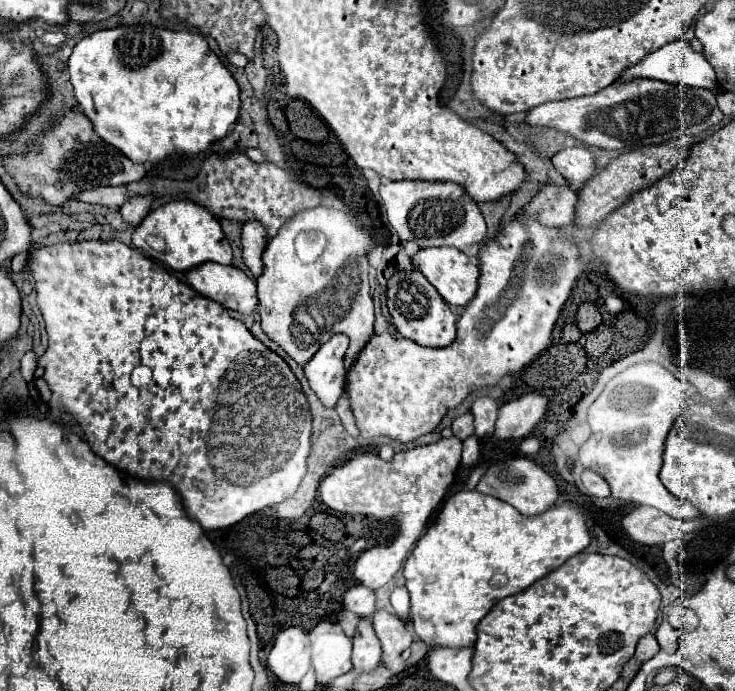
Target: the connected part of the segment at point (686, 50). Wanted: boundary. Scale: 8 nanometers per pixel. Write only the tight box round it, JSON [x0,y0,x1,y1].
[621,39,717,89]

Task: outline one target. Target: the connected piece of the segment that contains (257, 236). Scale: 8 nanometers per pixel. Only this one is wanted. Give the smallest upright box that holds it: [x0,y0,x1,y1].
[241,219,267,277]

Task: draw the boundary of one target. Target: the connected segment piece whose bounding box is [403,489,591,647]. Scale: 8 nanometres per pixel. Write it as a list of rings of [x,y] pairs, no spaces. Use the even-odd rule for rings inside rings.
[[[463,489],[463,491],[453,493],[453,495],[443,503],[443,507],[439,509],[439,515],[437,515],[437,517],[431,521],[431,525],[427,527],[427,533],[419,539],[417,547],[415,547],[413,553],[409,555],[409,559],[407,559],[407,563],[405,563],[405,569],[403,569],[405,579],[407,579],[405,587],[407,587],[409,593],[411,593],[411,623],[413,623],[415,633],[417,633],[419,639],[425,641],[427,645],[441,645],[441,647],[473,647],[473,645],[475,645],[475,639],[477,639],[475,629],[477,629],[479,621],[491,611],[491,607],[493,607],[497,601],[501,601],[501,599],[505,599],[505,597],[509,597],[509,595],[517,595],[519,591],[525,591],[525,589],[527,589],[529,585],[533,585],[537,579],[541,579],[541,577],[545,577],[547,573],[551,573],[553,569],[561,567],[569,557],[581,553],[581,551],[589,545],[589,541],[591,541],[591,535],[587,535],[587,525],[585,525],[583,515],[581,515],[577,509],[569,507],[569,505],[553,505],[553,507],[549,507],[547,511],[543,511],[541,515],[527,517],[527,515],[521,515],[515,507],[505,505],[503,501],[499,501],[499,499],[495,499],[495,497],[489,497],[489,495],[483,495],[483,493],[479,493],[479,491],[465,491],[465,489]]]

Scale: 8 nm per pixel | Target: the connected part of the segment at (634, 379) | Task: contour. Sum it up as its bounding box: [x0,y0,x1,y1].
[581,363,701,519]

